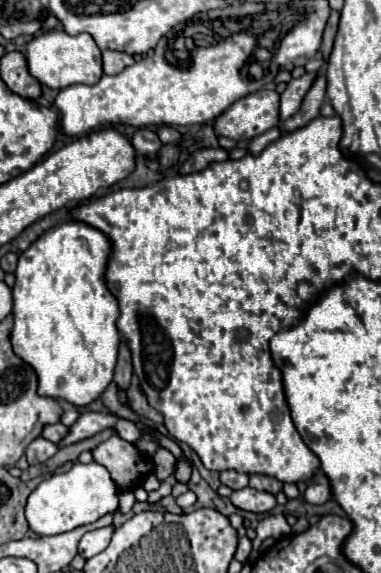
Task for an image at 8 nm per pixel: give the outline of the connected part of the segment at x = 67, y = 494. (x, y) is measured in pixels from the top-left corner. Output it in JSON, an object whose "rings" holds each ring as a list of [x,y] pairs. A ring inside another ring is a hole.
{"rings":[[[75,463],[65,473],[53,473],[49,479],[43,479],[35,491],[27,497],[25,517],[29,529],[37,535],[59,535],[71,531],[79,525],[87,525],[103,517],[105,513],[117,511],[119,491],[109,475],[109,471],[99,463]]]}

